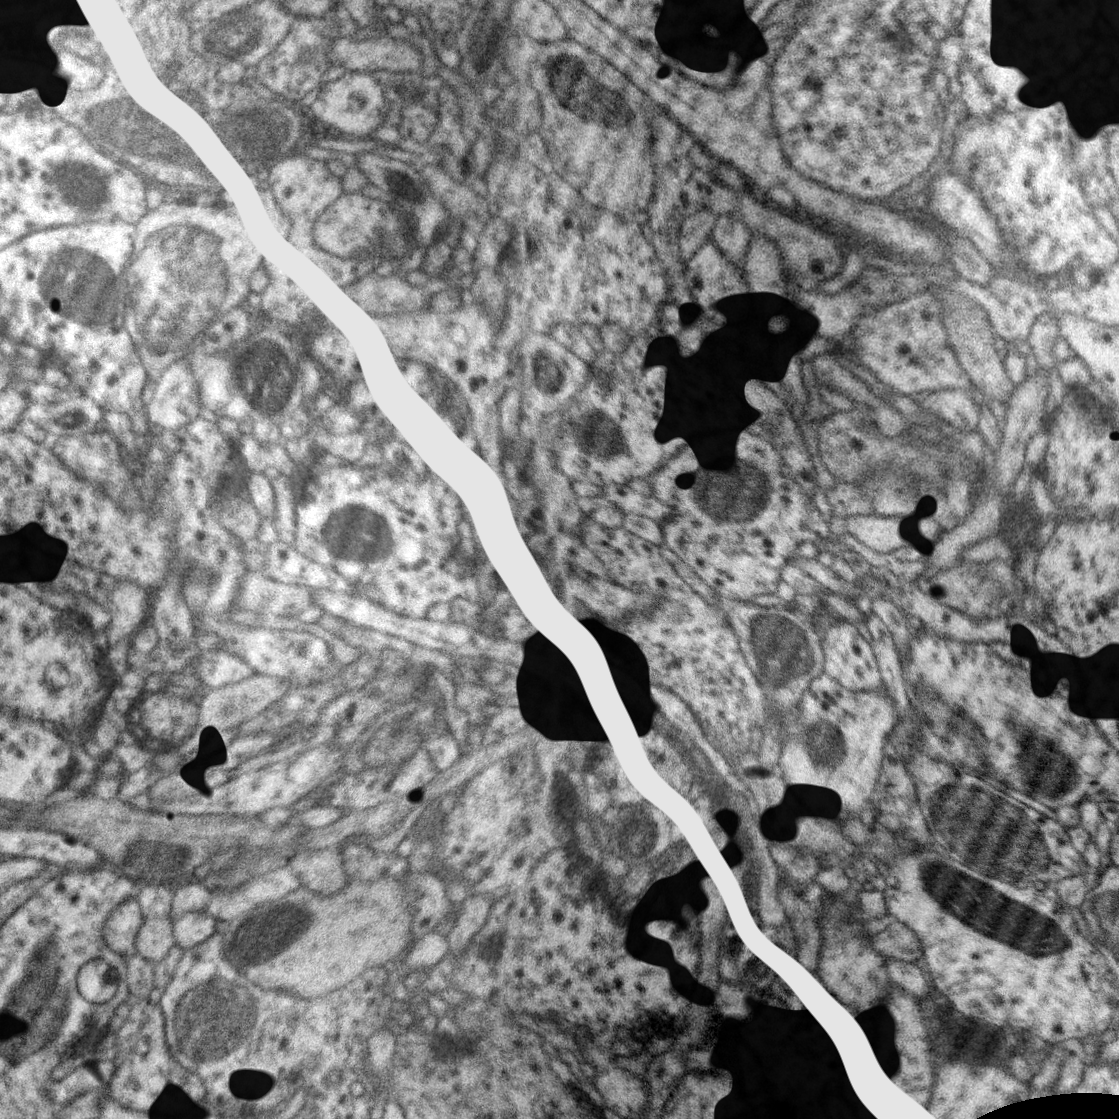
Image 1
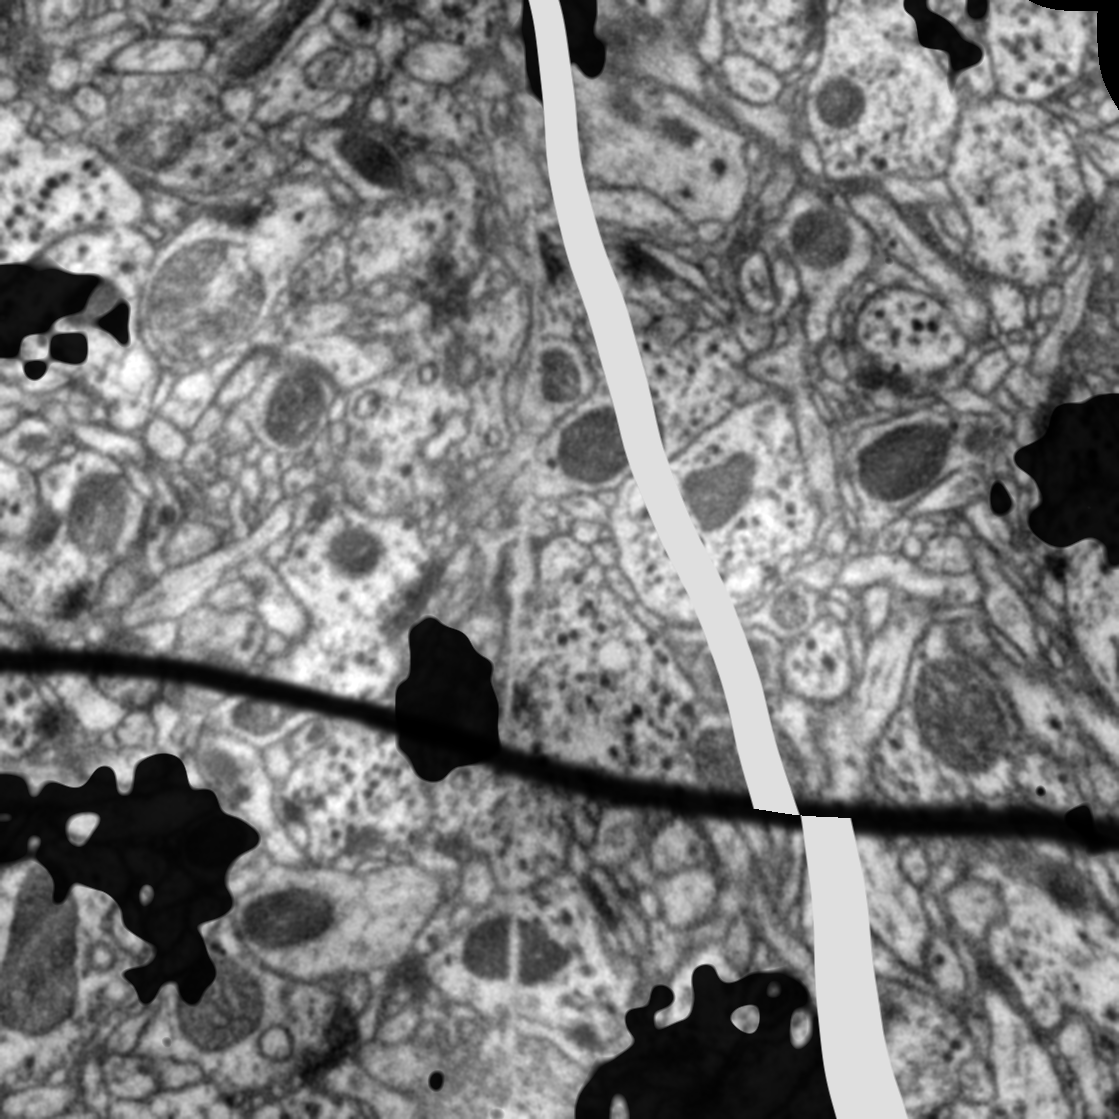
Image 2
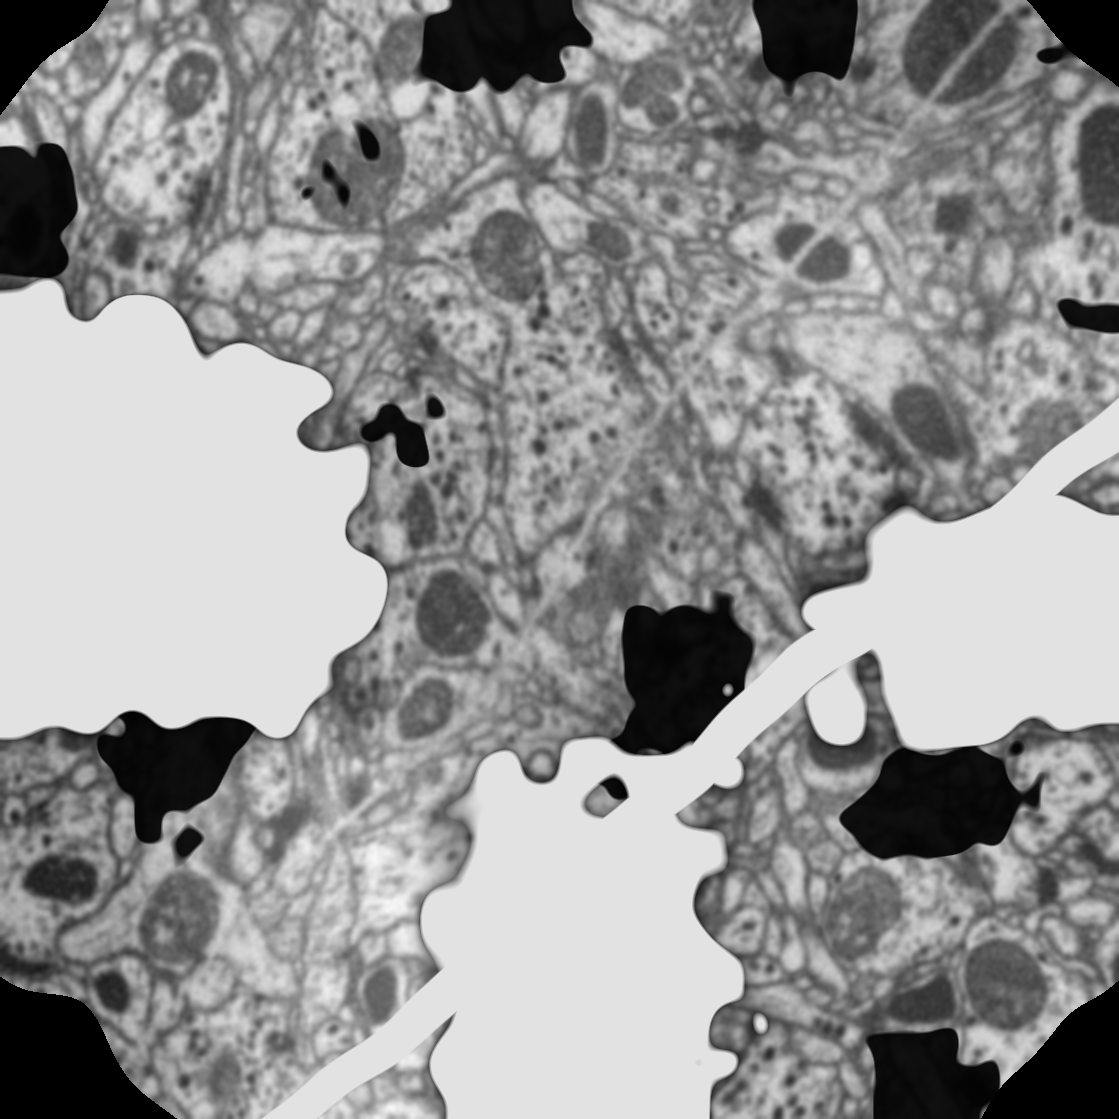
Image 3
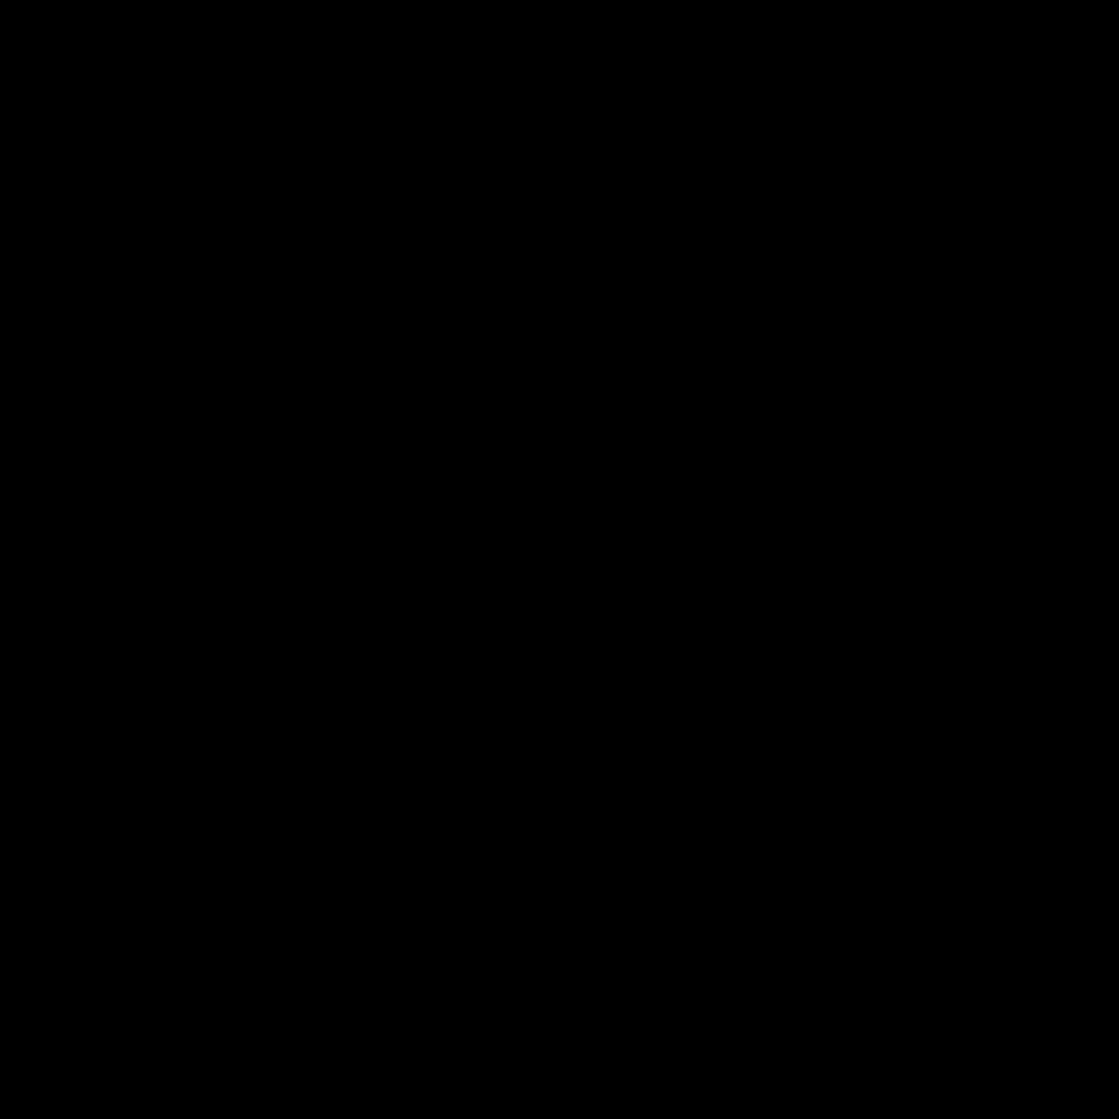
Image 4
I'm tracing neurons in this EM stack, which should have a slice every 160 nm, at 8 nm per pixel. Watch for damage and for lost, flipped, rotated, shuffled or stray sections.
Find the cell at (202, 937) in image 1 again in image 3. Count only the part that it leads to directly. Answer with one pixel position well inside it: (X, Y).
(997, 491)

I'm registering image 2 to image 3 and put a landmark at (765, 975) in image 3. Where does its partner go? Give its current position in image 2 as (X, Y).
(178, 396)

